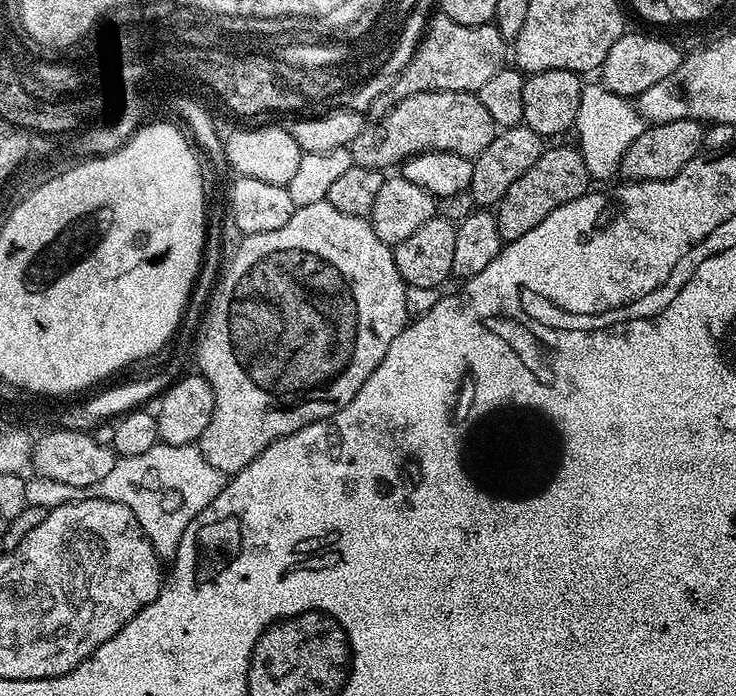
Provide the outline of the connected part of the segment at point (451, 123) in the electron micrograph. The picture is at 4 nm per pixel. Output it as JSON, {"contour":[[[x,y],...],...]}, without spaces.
{"contour":[[[423,92],[422,94],[414,94],[410,98],[402,98],[396,101],[381,120],[369,123],[369,128],[364,128],[350,143],[350,151],[352,153],[352,162],[363,168],[378,168],[381,170],[388,170],[388,167],[399,166],[404,161],[409,160],[412,156],[421,156],[423,152],[449,152],[450,154],[458,154],[459,156],[467,156],[475,158],[480,155],[482,150],[486,150],[486,146],[490,146],[490,142],[498,135],[498,125],[492,121],[489,112],[486,111],[486,106],[482,106],[479,95],[471,92]]]}

